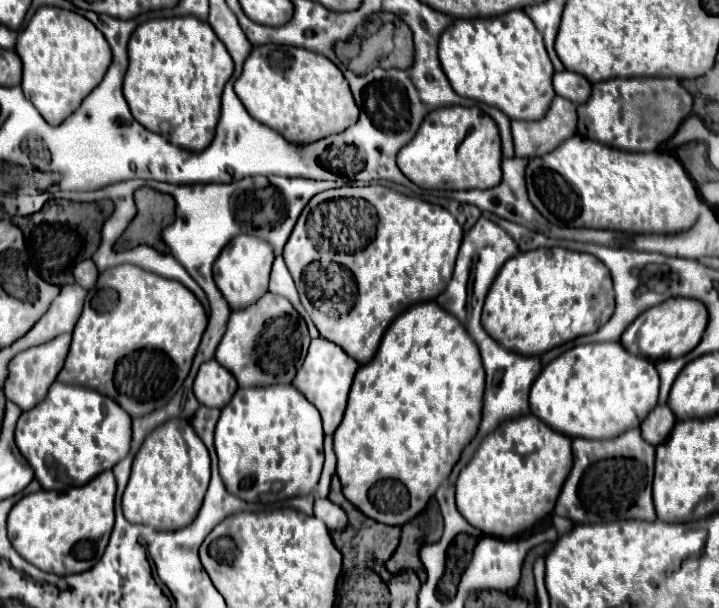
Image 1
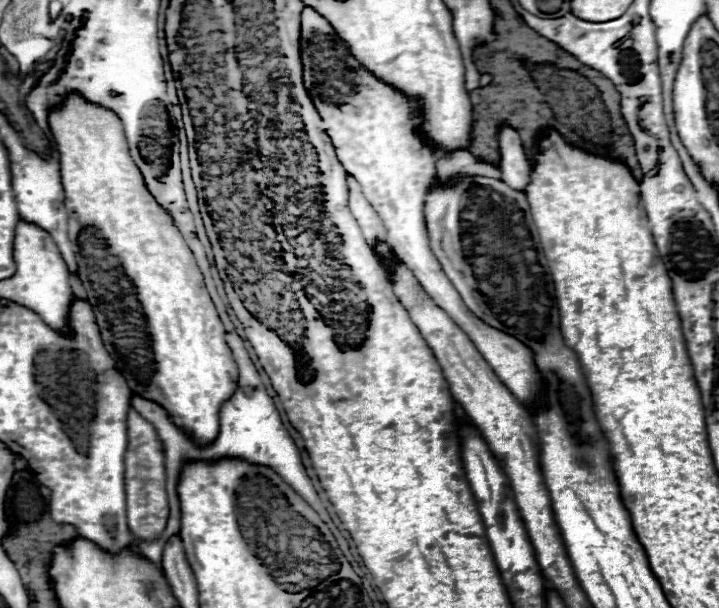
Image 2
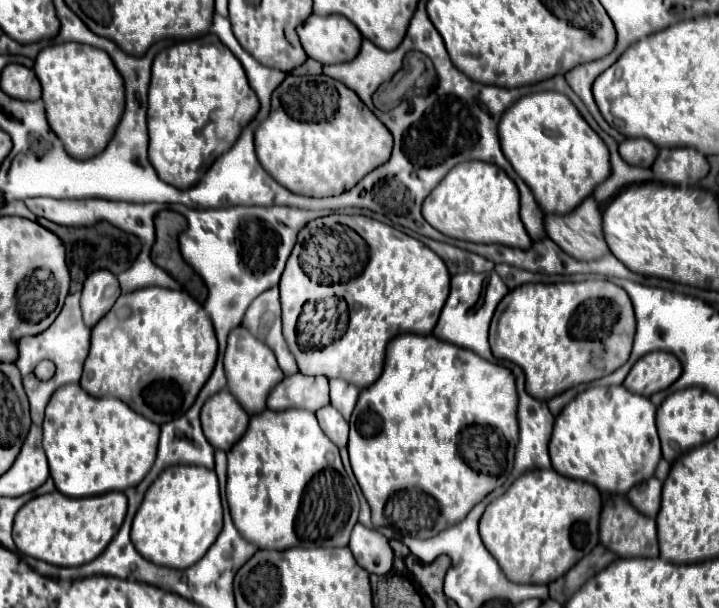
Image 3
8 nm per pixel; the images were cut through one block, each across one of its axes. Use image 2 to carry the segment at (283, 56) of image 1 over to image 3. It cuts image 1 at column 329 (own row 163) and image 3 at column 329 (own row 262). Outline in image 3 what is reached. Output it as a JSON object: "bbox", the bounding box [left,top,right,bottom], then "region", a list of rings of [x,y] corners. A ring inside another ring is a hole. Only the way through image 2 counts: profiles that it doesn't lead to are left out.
{"bbox":[256,76,392,196],"region":[[[286,76],[286,80],[272,94],[270,116],[256,128],[256,154],[262,168],[282,186],[302,196],[338,196],[354,188],[372,168],[388,162],[392,154],[392,134],[388,128],[366,108],[366,104],[330,76]]]}

